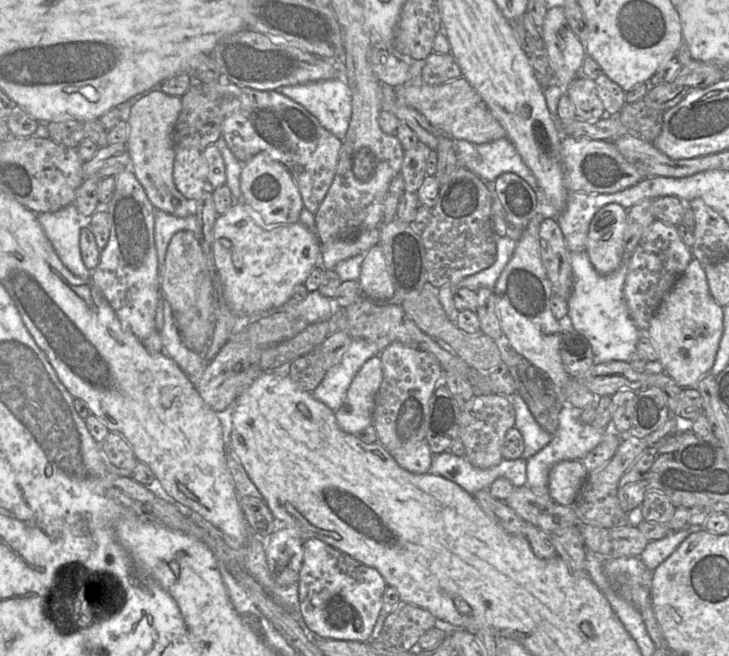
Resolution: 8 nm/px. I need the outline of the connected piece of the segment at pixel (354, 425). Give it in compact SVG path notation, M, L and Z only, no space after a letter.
M379 354L369 358L353 378L345 399L337 411L334 411L339 428L350 434L355 434L372 424L375 407L375 397L382 382L383 372Z

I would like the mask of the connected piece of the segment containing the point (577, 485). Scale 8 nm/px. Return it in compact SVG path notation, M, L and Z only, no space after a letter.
M581 460L555 464L549 472L549 496L558 504L573 505L587 474Z

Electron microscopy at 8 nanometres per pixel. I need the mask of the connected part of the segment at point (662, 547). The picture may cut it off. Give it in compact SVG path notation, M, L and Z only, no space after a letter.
M703 525L689 526L670 532L663 539L649 541L639 558L649 570L654 571L691 533L701 529L703 529Z

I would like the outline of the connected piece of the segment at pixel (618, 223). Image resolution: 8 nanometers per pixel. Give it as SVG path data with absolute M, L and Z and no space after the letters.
M609 203L595 213L589 224L585 251L601 275L614 272L623 263L626 217L627 209Z

